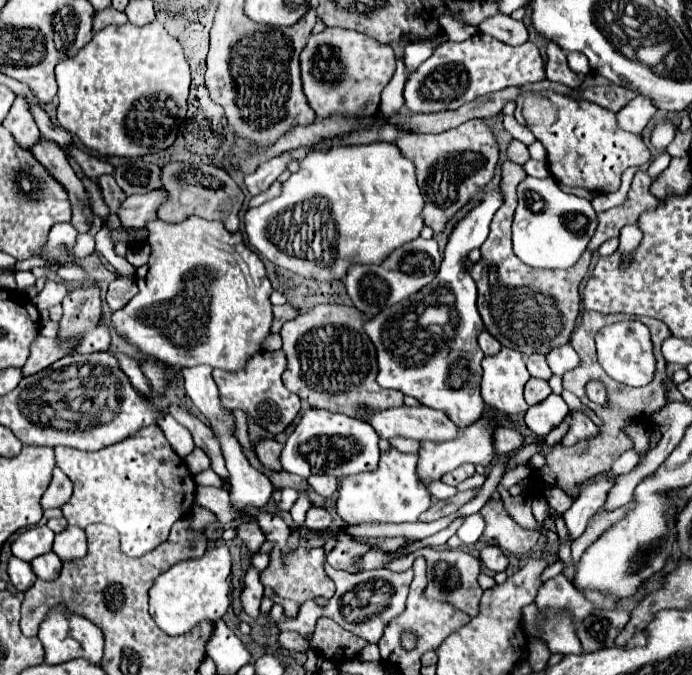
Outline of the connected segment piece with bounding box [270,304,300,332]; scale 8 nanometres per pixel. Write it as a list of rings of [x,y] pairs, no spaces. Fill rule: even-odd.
[[[284,304],[284,306],[274,306],[274,322],[272,322],[272,332],[280,332],[280,328],[282,328],[282,324],[284,322],[288,322],[288,320],[292,320],[292,318],[296,318],[300,312],[294,308],[294,306],[290,306],[290,304]]]

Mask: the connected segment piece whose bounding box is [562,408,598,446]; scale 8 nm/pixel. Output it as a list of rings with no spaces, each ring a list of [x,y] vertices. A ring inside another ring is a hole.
[[[580,408],[572,410],[570,414],[572,414],[572,422],[570,422],[568,432],[566,432],[564,438],[562,438],[562,444],[564,444],[564,446],[574,446],[574,444],[580,442],[580,440],[586,440],[586,438],[596,436],[598,426],[596,426]]]

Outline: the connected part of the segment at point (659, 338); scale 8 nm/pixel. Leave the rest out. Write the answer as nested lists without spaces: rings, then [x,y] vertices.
[[[643,316],[640,318],[640,321],[650,328],[650,334],[652,334],[652,338],[656,340],[656,348],[658,348],[658,352],[660,352],[662,342],[664,342],[668,336],[672,336],[672,332],[668,330],[668,326],[666,326],[664,322],[660,322],[658,319]]]

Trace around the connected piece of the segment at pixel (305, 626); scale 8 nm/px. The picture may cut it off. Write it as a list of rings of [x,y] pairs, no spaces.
[[[328,562],[324,564],[324,570],[336,584],[336,594],[332,596],[332,600],[328,600],[328,604],[322,606],[322,608],[315,605],[313,599],[307,600],[302,604],[298,618],[280,622],[280,630],[296,630],[302,636],[306,636],[308,632],[313,632],[315,621],[325,616],[332,618],[344,630],[364,638],[366,642],[378,644],[386,624],[392,618],[396,618],[400,612],[404,612],[408,586],[410,586],[410,582],[414,578],[414,572],[412,570],[392,572],[388,568],[378,568],[378,570],[366,570],[366,572],[360,572],[360,574],[348,574],[348,572],[334,570]]]

